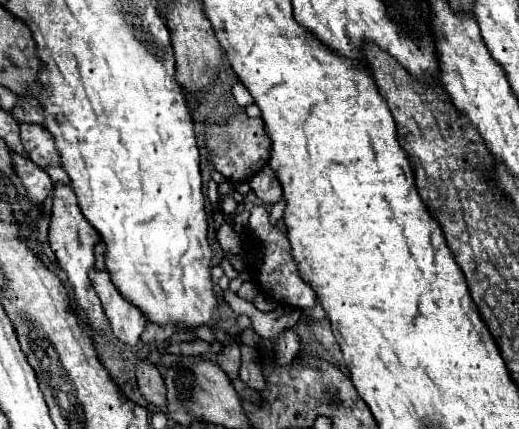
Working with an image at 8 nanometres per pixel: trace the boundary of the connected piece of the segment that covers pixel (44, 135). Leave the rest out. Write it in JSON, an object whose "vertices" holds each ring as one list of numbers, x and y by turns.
{"vertices":[[20,124,20,140,28,158,38,166,62,166,54,136,48,134,48,130,44,130,42,126]]}

